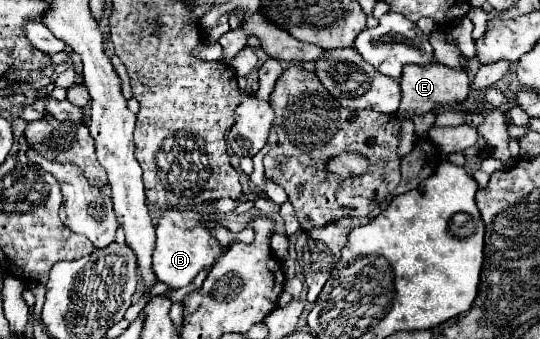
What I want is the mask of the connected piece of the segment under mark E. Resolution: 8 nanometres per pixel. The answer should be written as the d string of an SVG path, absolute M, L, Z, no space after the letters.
M432 61L428 65L406 65L402 69L400 87L402 87L400 111L428 113L428 111L432 111L436 107L444 107L444 105L452 105L452 103L462 103L468 97L468 93L470 93L470 79L460 69L452 69L448 65Z

